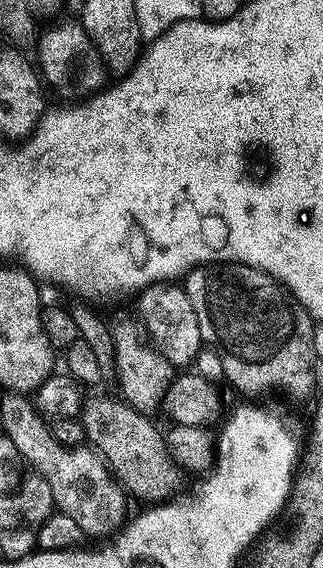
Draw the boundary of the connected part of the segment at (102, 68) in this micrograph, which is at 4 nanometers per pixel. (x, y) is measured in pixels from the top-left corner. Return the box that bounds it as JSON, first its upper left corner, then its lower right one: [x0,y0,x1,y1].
[37,21,109,99]

